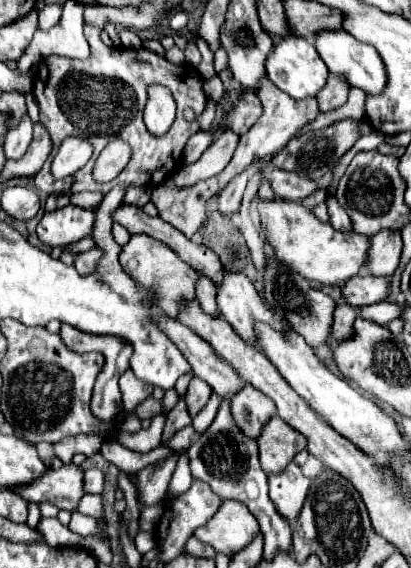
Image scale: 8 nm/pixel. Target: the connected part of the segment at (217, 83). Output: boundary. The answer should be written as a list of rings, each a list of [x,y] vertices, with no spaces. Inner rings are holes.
[[[218,74],[209,80],[203,80],[203,90],[205,91],[208,100],[215,103],[218,103],[225,93],[223,83]]]

